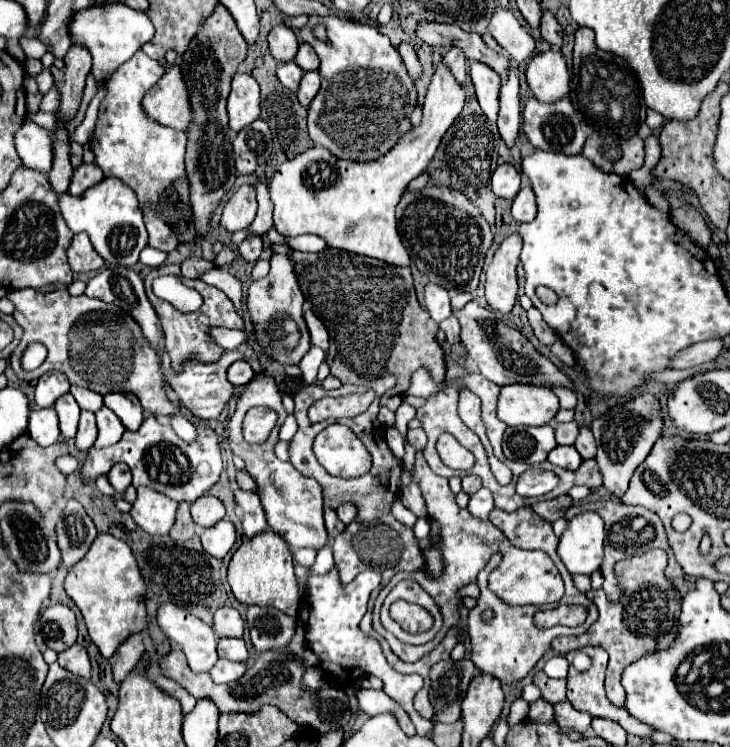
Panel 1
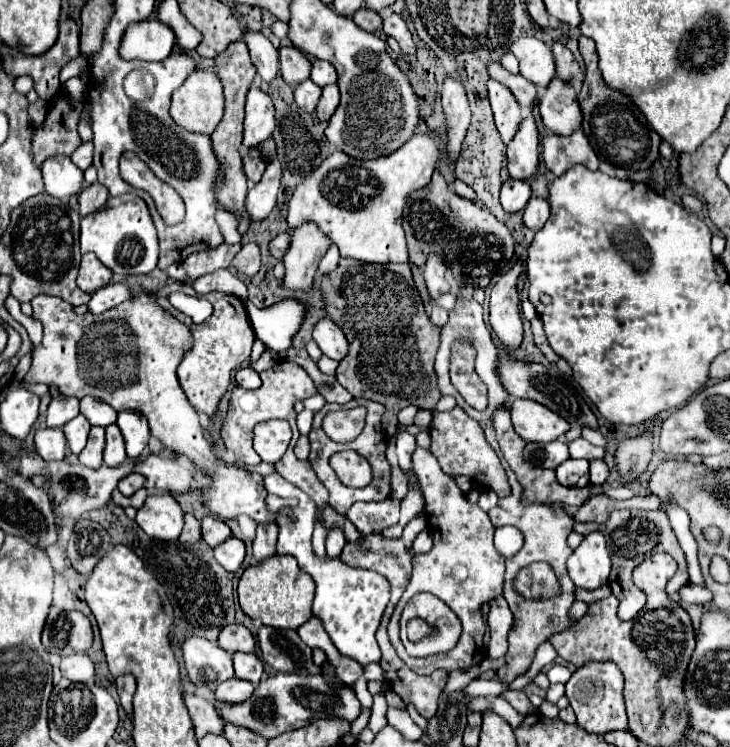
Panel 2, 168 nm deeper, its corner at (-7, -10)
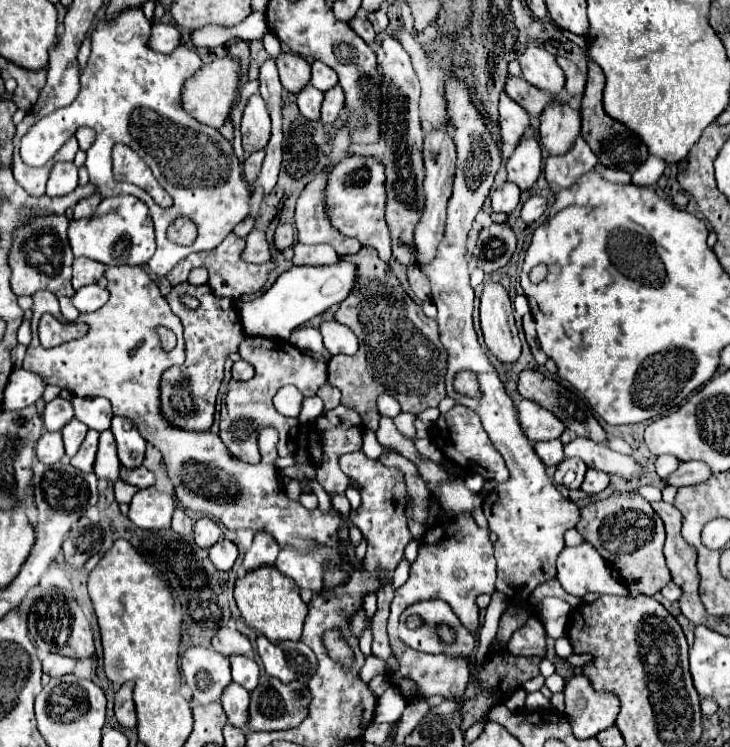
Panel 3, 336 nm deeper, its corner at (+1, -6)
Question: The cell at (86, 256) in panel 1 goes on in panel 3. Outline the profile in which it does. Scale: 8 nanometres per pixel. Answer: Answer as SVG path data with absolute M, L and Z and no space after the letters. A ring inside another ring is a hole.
M88 257L74 259L74 275L72 275L74 289L98 283L100 277L104 275L104 271L106 271L106 267L102 263L98 263L98 261L92 261Z

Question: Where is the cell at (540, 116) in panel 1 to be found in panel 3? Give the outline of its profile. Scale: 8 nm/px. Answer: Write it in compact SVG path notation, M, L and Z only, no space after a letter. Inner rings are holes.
M578 137L574 145L562 155L548 155L544 161L546 181L566 189L570 187L582 173L590 171L598 163L598 157L590 151L586 141Z

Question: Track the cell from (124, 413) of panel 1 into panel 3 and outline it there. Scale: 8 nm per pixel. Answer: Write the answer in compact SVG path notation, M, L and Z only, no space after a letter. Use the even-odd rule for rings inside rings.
M114 417L110 429L112 429L112 433L116 437L116 443L118 443L120 463L126 465L128 469L134 469L134 467L142 465L146 441L138 433L138 427L126 417Z

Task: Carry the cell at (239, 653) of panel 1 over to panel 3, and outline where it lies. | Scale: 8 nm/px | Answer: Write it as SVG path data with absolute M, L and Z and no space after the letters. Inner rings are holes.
M232 655L228 659L232 665L232 681L246 687L248 691L254 691L254 687L258 685L258 675L260 675L258 663L244 655Z

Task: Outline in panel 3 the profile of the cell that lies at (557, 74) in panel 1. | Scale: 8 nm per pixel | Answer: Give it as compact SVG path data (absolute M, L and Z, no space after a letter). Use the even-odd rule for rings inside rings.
M552 101L540 115L540 141L550 155L570 149L580 133L580 113L564 101Z

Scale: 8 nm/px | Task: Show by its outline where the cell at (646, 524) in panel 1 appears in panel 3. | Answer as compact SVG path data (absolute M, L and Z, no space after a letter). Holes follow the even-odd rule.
M616 491L610 497L590 503L580 509L580 521L576 525L580 535L590 541L606 563L618 573L622 585L628 589L628 597L656 595L664 585L672 581L662 547L666 535L662 519L636 491Z

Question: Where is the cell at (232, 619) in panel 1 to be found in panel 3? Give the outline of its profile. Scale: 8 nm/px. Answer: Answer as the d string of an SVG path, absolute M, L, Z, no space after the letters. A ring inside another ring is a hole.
M230 629L216 631L216 635L212 637L212 647L218 653L222 653L224 657L230 657L230 655L250 655L252 653L250 639L244 633L230 631Z

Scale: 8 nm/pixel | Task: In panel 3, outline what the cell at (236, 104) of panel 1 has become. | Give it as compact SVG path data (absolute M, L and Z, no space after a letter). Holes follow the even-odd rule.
M258 93L248 97L248 103L242 113L240 133L242 133L242 145L246 155L264 149L270 139L270 115L264 99Z

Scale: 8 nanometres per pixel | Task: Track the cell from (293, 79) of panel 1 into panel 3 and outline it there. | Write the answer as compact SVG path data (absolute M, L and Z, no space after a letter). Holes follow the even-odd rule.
M310 83L296 93L296 103L298 103L298 109L300 113L306 117L306 119L312 119L312 121L318 121L318 115L320 115L320 103L322 103L322 91L318 91L316 87L312 87Z

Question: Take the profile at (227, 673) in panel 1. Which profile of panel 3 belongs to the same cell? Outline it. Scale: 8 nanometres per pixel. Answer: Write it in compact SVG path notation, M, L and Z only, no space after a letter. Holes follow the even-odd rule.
M230 683L224 691L222 691L222 707L228 715L228 723L232 723L234 727L242 727L246 725L246 709L248 709L248 701L250 701L250 693L244 687L238 687L236 683Z

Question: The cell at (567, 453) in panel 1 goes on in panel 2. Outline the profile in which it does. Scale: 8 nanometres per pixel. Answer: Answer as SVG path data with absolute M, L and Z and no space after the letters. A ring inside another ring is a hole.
M568 459L564 461L558 469L556 469L556 475L558 475L558 483L560 485L568 485L568 475L572 473L578 473L580 475L580 481L576 487L586 487L588 485L588 461L586 459Z

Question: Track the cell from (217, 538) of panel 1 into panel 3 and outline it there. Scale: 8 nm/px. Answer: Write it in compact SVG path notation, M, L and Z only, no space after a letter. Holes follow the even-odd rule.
M222 537L218 543L214 543L208 551L210 551L210 559L212 559L214 567L220 569L220 571L232 569L234 561L236 561L236 557L238 557L238 547L236 547L236 543L232 543L230 539L224 539L224 537Z

